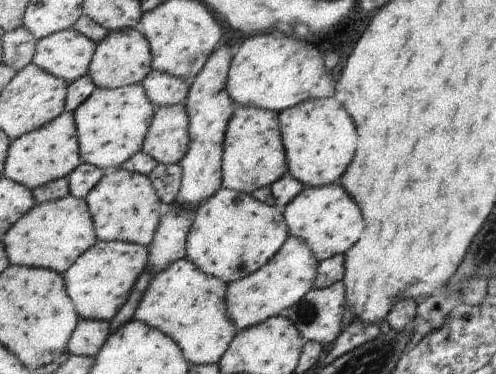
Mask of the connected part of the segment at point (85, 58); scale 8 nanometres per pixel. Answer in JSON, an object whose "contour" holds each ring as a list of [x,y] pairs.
{"contour":[[[73,28],[38,41],[33,63],[70,84],[90,74],[97,47],[98,43]]]}

